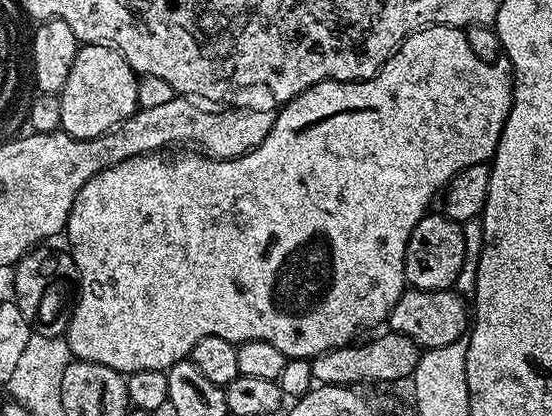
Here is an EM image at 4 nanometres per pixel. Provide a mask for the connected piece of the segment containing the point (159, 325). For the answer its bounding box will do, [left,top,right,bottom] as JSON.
[65,26,513,376]

